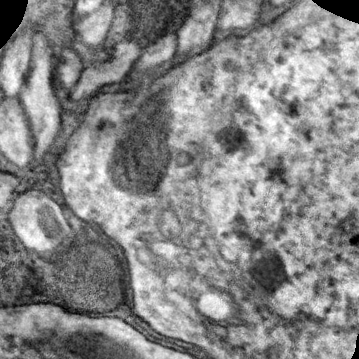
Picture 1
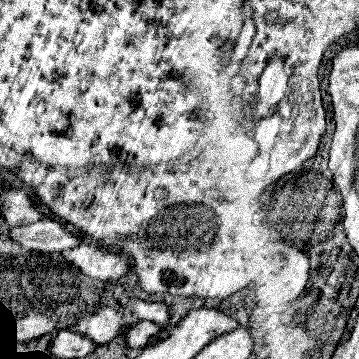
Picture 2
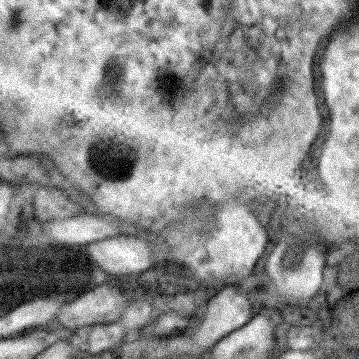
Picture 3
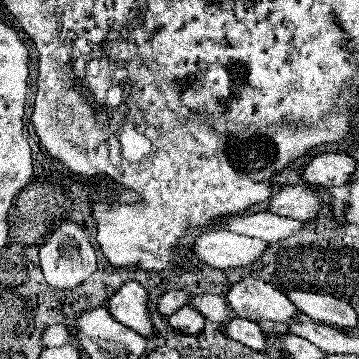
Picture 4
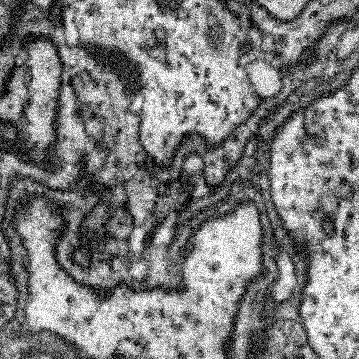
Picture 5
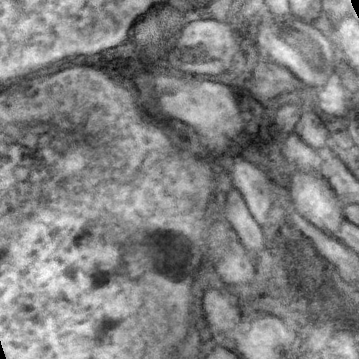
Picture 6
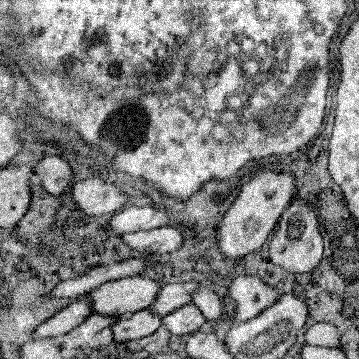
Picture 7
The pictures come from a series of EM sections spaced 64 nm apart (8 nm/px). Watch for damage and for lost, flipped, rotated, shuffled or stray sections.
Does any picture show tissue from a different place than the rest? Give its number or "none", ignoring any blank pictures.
5

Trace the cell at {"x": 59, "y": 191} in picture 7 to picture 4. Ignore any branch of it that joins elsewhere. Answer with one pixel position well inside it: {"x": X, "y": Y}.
{"x": 326, "y": 171}

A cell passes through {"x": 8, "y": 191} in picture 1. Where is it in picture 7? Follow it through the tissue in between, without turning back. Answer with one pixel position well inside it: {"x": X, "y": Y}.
{"x": 329, "y": 335}

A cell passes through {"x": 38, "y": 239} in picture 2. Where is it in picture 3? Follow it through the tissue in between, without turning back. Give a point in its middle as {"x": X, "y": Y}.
{"x": 83, "y": 230}

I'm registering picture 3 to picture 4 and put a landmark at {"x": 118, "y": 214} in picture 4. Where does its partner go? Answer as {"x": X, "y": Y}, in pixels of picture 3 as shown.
{"x": 247, "y": 215}

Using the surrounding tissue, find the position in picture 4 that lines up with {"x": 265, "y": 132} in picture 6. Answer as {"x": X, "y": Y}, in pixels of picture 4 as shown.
{"x": 165, "y": 276}

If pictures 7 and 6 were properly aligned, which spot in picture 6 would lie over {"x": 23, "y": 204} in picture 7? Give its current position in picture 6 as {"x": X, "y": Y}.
{"x": 259, "y": 317}

